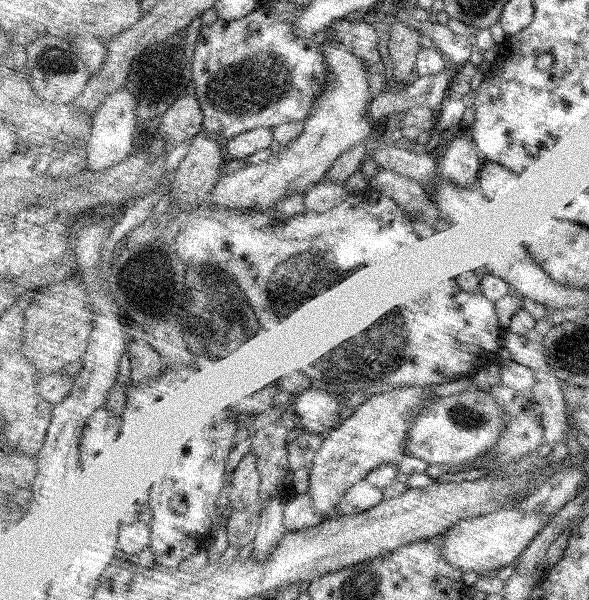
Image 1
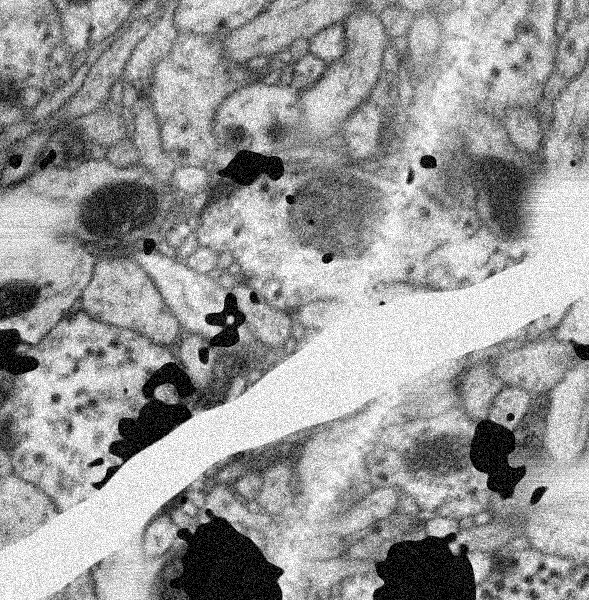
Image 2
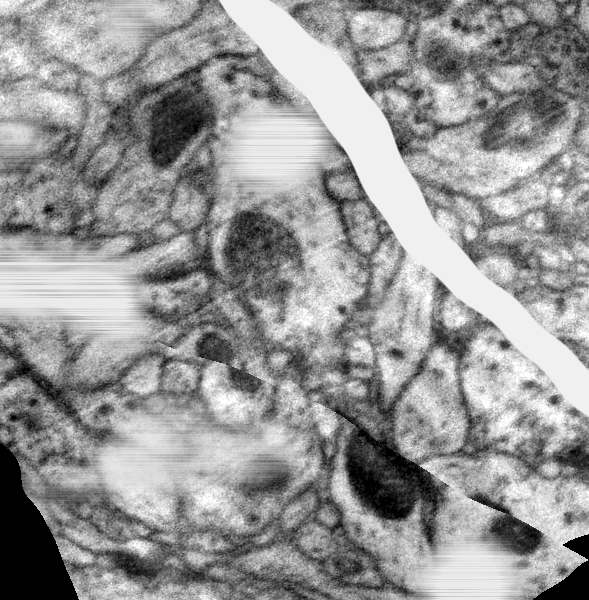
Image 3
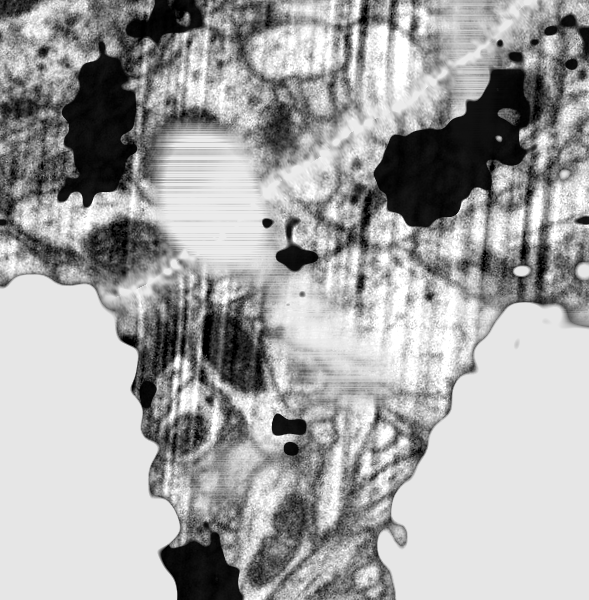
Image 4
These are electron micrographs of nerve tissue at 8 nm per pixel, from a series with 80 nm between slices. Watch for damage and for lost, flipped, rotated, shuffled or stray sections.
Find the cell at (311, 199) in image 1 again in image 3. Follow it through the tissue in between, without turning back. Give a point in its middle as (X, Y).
(358, 215)

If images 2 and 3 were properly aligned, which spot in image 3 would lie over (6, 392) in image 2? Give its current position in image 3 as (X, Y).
(577, 457)

